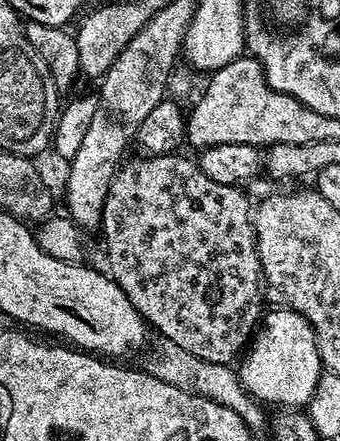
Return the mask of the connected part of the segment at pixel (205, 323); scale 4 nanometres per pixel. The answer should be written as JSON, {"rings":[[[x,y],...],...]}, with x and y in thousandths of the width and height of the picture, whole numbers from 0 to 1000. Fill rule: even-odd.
{"rings":[[[529,347],[488,351],[424,351],[412,361],[388,361],[344,385],[321,420],[318,435],[300,454],[306,490],[291,490],[288,506],[306,512],[306,569],[318,576],[315,621],[382,673],[382,692],[406,701],[426,735],[465,751],[474,762],[512,773],[532,791],[588,810],[600,819],[679,825],[721,794],[724,780],[738,771],[768,721],[765,669],[771,678],[771,626],[765,621],[765,576],[753,562],[753,522],[741,508],[747,485],[744,463],[715,442],[703,422],[668,424],[641,410],[618,410],[606,392],[574,367],[538,361]]]}

